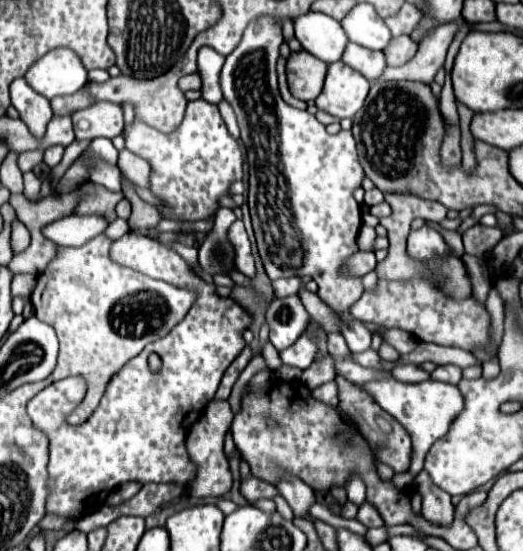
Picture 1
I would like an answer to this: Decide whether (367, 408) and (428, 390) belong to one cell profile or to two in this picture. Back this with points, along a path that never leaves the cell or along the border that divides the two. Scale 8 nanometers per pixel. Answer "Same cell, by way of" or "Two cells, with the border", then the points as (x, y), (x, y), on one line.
Two cells, with the border (360, 386), (363, 391), (366, 391), (366, 394), (372, 395), (378, 406), (382, 407), (389, 415), (392, 415), (410, 435), (412, 453), (408, 471)

